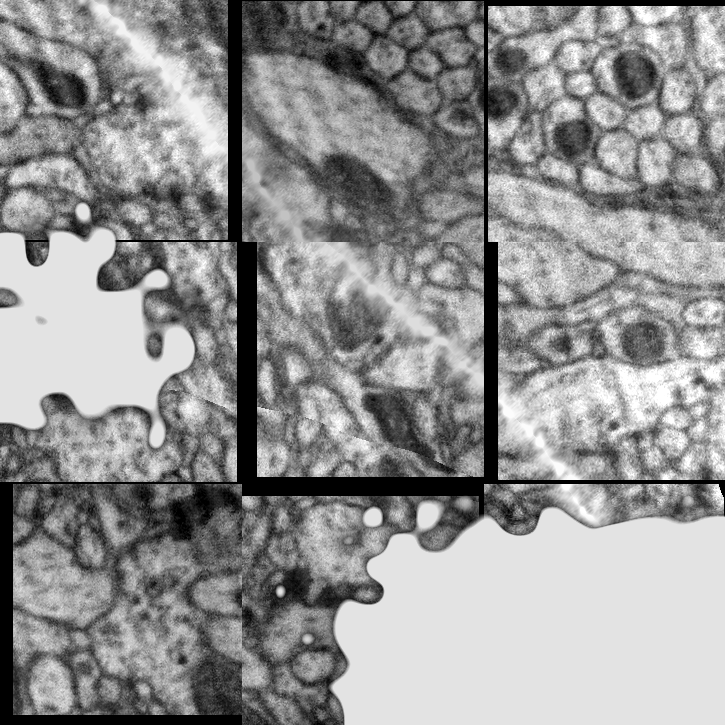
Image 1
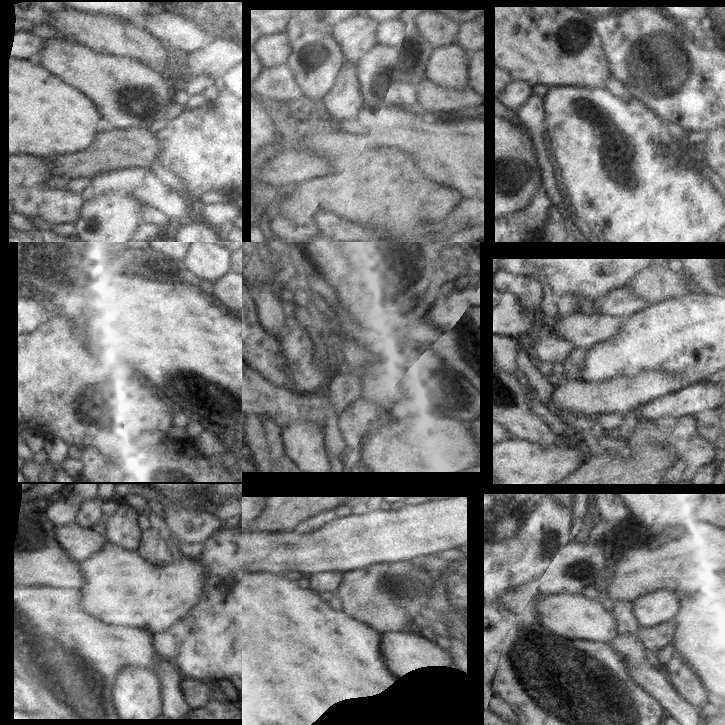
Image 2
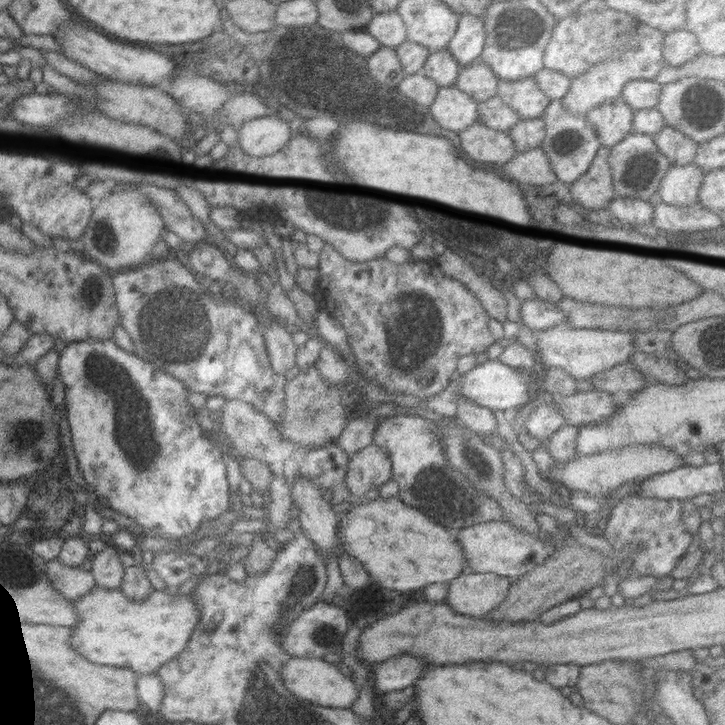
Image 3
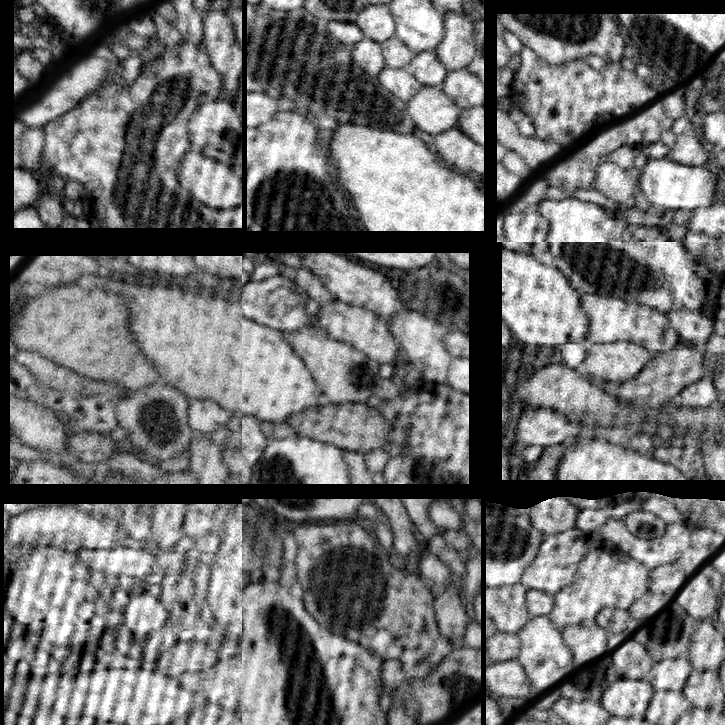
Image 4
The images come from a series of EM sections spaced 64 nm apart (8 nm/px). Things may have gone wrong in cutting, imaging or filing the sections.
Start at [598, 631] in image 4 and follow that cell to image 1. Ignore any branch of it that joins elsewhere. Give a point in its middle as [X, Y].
[543, 86]

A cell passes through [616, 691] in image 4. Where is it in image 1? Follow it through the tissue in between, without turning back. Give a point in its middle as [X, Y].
[617, 151]

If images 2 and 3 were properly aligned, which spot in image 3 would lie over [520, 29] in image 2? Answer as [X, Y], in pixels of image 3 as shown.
[39, 280]

